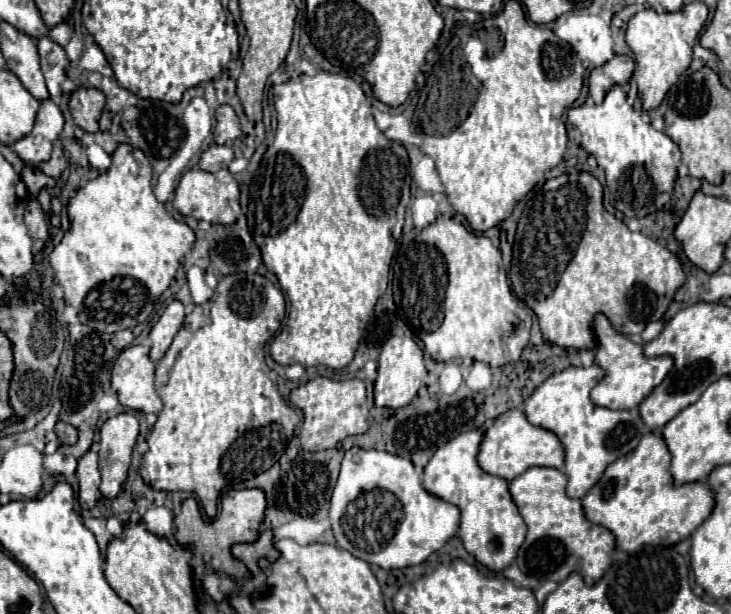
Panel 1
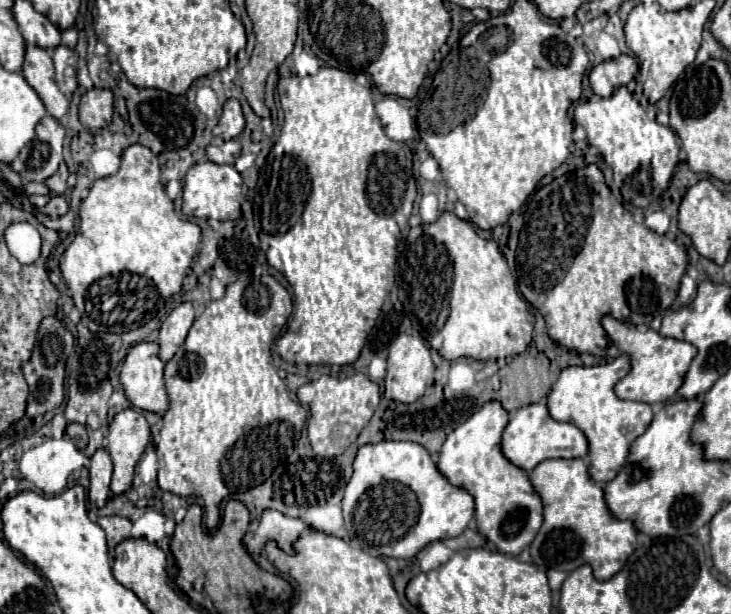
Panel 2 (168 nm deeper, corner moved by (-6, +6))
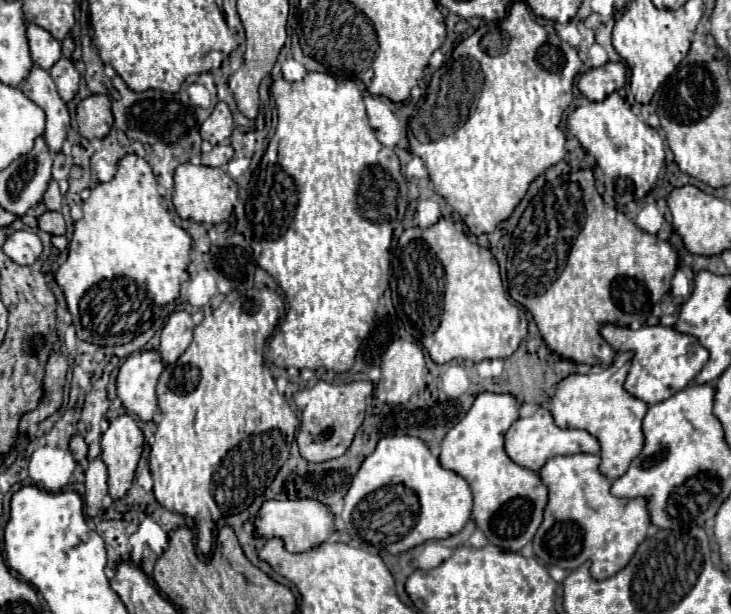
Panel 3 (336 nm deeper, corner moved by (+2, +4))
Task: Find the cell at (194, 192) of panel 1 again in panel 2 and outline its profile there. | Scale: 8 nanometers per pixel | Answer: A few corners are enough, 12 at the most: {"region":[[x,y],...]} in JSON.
{"region":[[194,165],[184,179],[188,217],[238,219],[234,165]]}

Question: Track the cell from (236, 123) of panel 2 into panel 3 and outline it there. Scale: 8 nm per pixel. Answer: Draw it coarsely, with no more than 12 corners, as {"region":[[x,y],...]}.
{"region":[[220,101],[202,123],[200,135],[212,145],[232,135],[228,105]]}

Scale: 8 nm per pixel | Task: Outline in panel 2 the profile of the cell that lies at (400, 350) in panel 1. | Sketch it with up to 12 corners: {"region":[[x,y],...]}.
{"region":[[402,333],[390,345],[384,397],[414,403],[432,373],[428,343]]}

